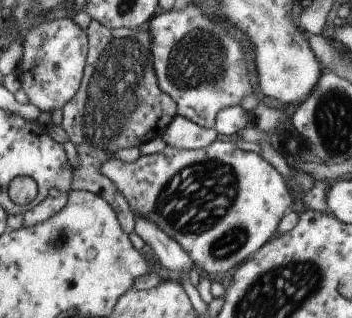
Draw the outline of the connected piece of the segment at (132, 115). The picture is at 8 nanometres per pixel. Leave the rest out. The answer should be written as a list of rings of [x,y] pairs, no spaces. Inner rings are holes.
[[[90,19],[85,31],[87,39],[86,59],[82,79],[74,97],[62,107],[61,127],[74,145],[77,163],[67,186],[56,197],[46,196],[38,205],[22,213],[22,227],[32,227],[46,221],[53,213],[66,205],[69,191],[88,191],[99,195],[110,204],[120,230],[126,235],[134,226],[131,209],[124,197],[116,191],[114,183],[100,173],[100,165],[114,151],[126,147],[138,147],[152,138],[160,137],[166,125],[176,115],[176,104],[164,95],[156,85],[154,67],[150,61],[150,35],[140,28],[104,27]]]

